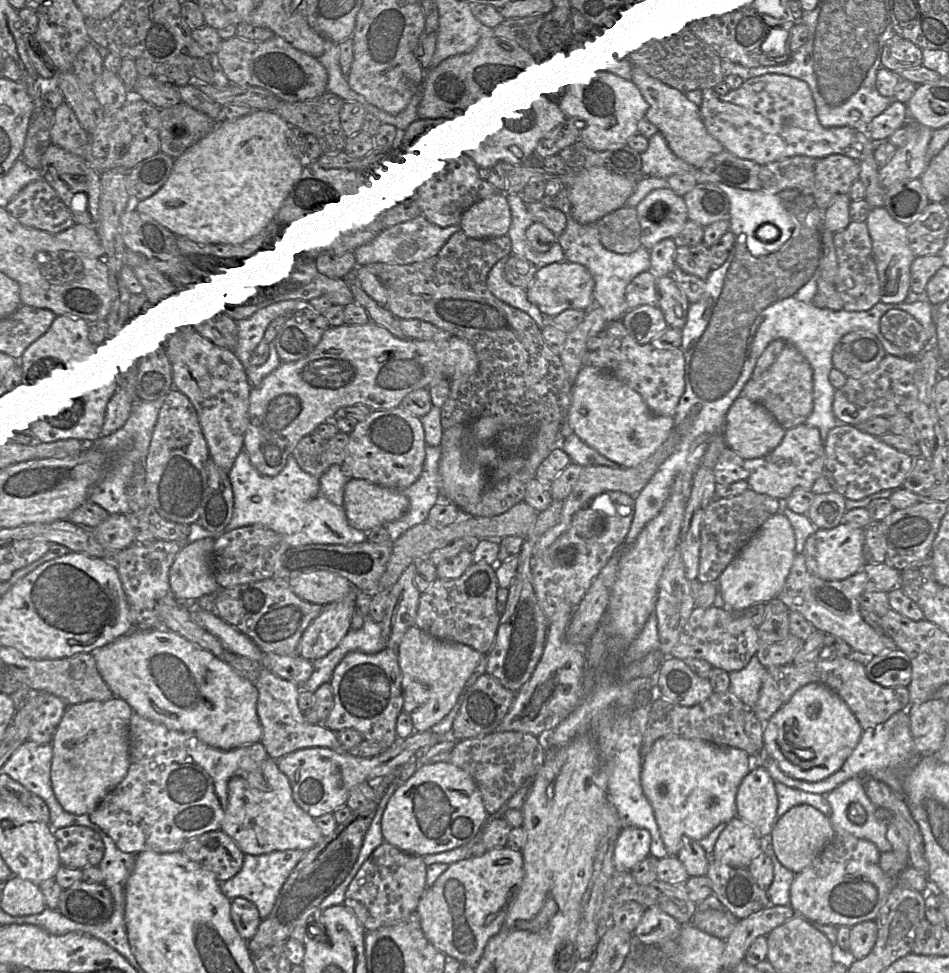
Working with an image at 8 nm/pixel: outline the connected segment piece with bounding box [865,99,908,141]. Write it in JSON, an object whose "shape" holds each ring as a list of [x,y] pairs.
{"shape":[[[891,99],[889,105],[874,116],[866,126],[866,133],[873,141],[883,141],[908,121],[907,107],[904,103]]]}

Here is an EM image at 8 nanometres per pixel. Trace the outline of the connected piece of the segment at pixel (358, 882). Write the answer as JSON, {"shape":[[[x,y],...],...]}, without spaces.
{"shape":[[[384,841],[363,863],[350,883],[343,905],[356,916],[366,931],[373,931],[383,926],[398,923],[410,915],[416,914],[418,903],[427,889],[427,867],[423,857],[403,852]]]}

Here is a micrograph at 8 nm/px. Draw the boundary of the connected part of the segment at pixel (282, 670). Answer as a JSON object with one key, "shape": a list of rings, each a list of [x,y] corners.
{"shape":[[[264,653],[262,666],[281,679],[292,682],[301,687],[311,677],[312,662],[299,655],[279,656],[274,653]]]}

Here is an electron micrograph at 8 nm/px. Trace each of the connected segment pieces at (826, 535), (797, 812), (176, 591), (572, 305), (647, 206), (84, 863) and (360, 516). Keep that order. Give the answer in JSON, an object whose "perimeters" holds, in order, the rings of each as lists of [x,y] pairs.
{"perimeters":[[[[841,523],[832,529],[818,529],[806,540],[804,550],[806,567],[814,576],[828,581],[844,580],[857,573],[865,564],[863,546],[864,528]]],[[[809,804],[793,806],[778,817],[767,843],[773,848],[783,866],[797,874],[809,866],[832,841],[836,833],[830,818]]],[[[212,537],[181,544],[169,569],[171,595],[177,601],[195,602],[220,589],[212,569],[213,547]]],[[[555,259],[536,266],[526,293],[528,300],[544,317],[553,318],[567,309],[589,310],[594,305],[594,286],[595,281],[585,266],[566,259]]],[[[669,187],[650,192],[636,206],[641,245],[651,250],[663,239],[676,237],[688,221],[683,197]]],[[[79,825],[54,830],[60,863],[75,869],[84,869],[100,864],[105,846],[94,830]]],[[[350,479],[344,488],[343,509],[353,528],[368,532],[399,519],[409,508],[403,489],[391,489],[363,479]]]]}

